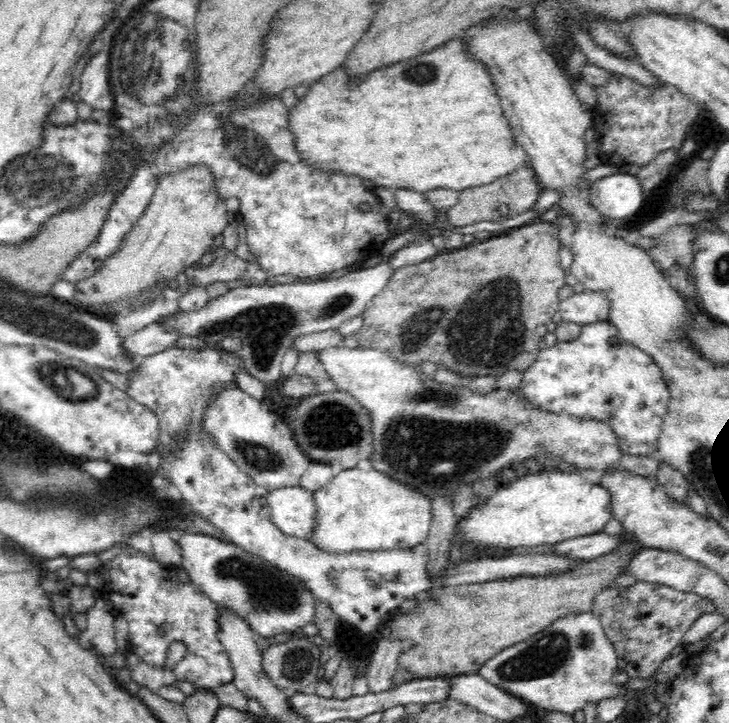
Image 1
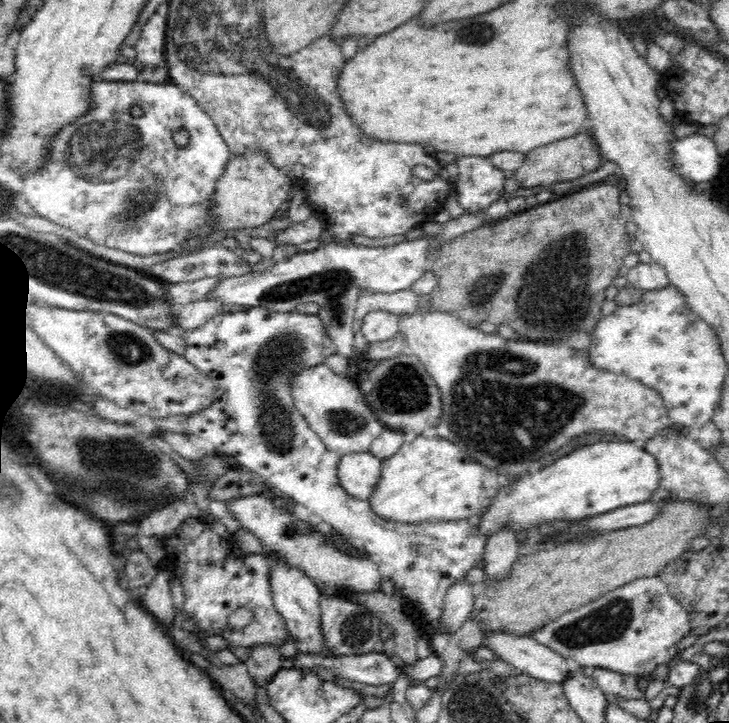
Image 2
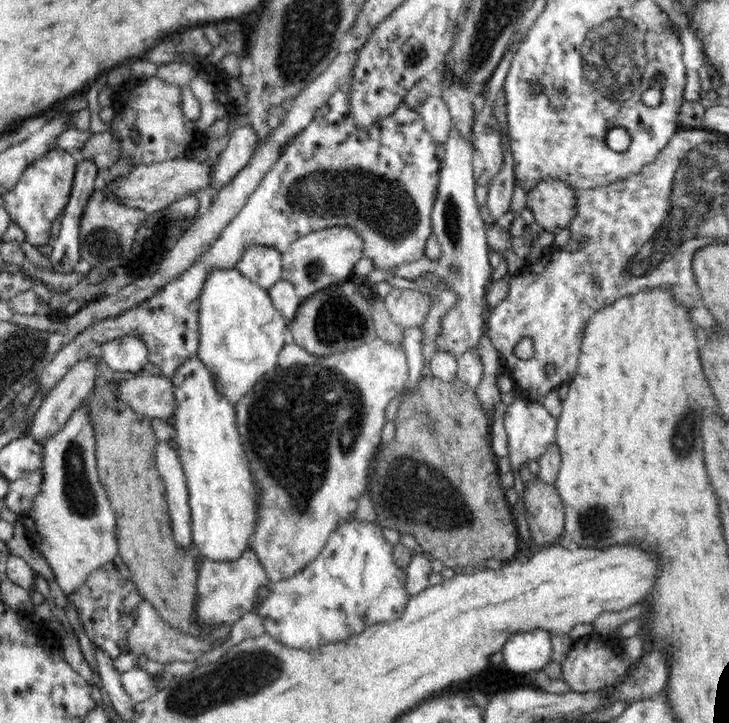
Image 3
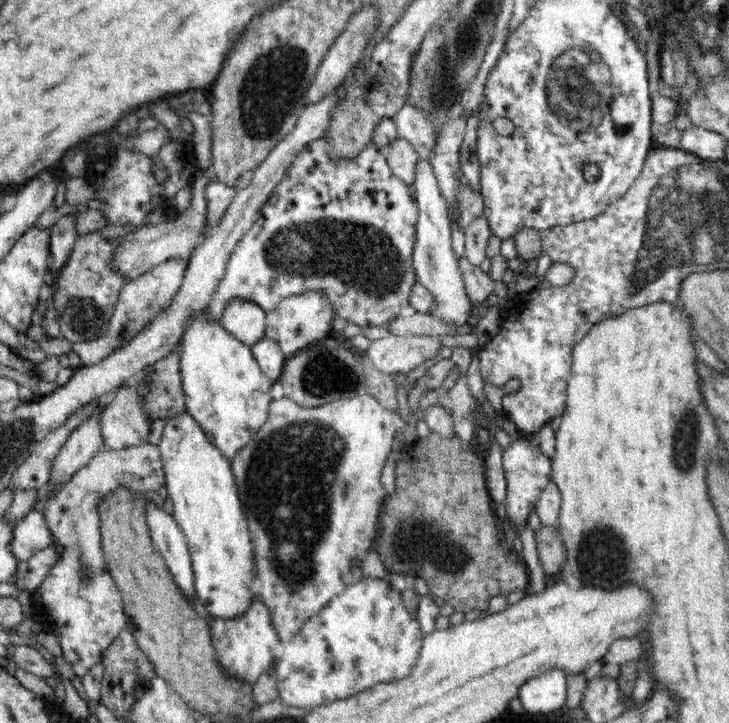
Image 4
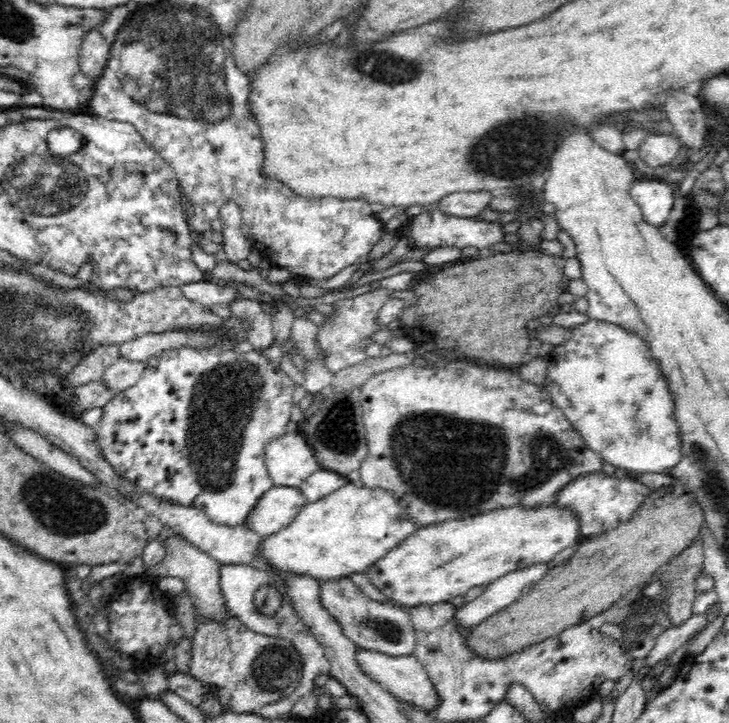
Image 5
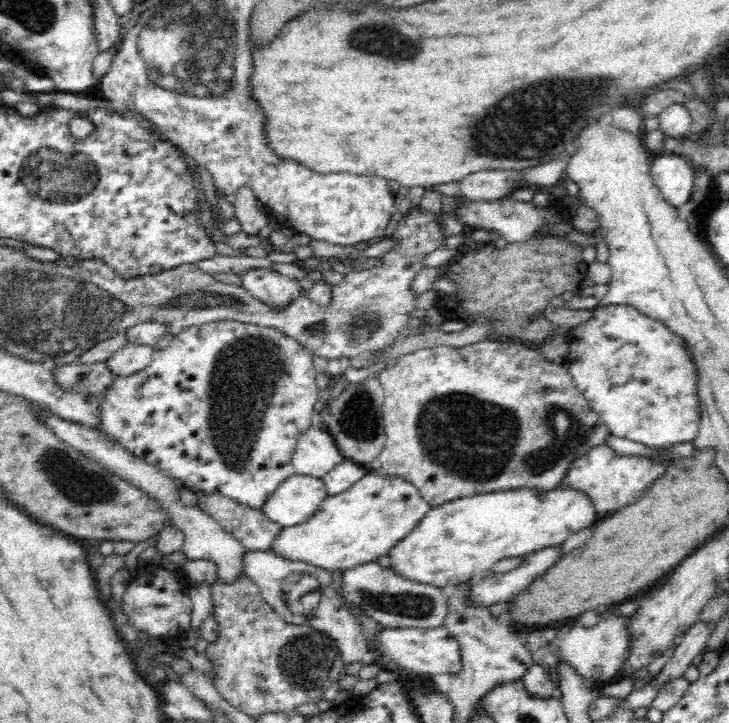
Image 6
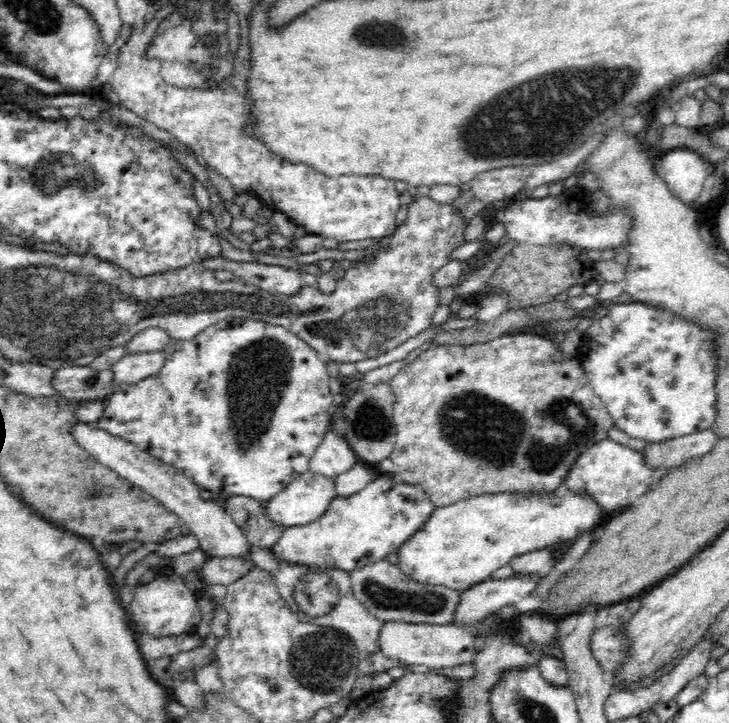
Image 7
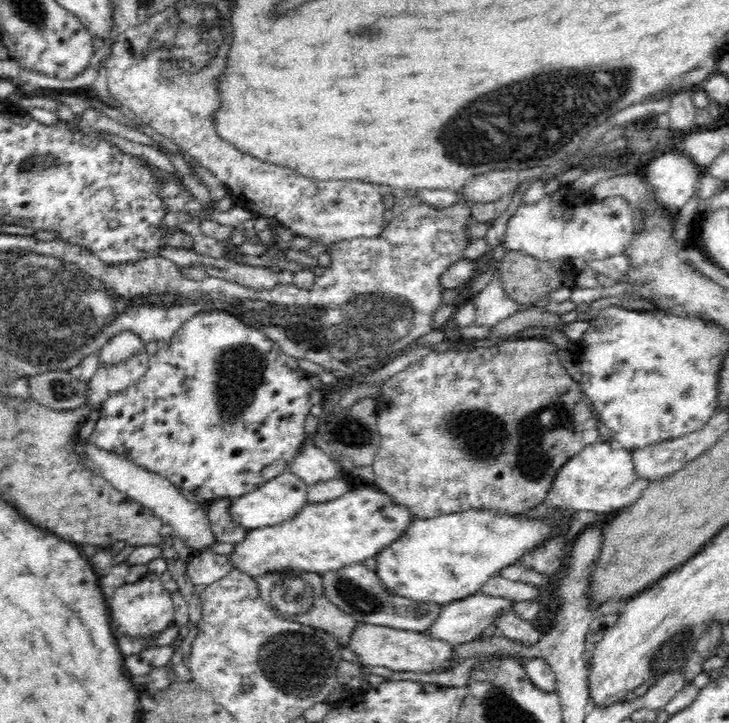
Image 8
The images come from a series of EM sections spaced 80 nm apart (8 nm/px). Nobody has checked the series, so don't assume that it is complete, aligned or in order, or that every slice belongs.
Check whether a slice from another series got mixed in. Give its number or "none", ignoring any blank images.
none

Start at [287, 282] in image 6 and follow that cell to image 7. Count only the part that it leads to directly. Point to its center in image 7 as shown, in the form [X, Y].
[276, 280]

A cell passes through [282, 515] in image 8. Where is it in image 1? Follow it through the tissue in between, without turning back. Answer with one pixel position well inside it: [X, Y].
[292, 510]

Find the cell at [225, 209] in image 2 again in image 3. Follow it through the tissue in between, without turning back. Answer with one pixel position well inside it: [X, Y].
[553, 203]

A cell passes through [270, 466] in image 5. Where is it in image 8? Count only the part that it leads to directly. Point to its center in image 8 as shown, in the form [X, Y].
[312, 466]

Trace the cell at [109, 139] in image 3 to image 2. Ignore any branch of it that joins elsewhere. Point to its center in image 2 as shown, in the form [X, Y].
[264, 661]

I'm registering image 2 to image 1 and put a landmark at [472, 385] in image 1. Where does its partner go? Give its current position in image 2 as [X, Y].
[537, 351]

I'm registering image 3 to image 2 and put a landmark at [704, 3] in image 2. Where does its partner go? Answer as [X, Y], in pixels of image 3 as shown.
[681, 676]

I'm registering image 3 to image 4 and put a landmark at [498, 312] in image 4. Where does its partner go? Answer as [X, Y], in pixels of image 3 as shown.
[513, 271]

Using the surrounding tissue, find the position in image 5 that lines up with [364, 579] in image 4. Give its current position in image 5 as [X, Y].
[546, 384]

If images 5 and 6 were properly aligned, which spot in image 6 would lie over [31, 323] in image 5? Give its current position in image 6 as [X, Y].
[44, 308]

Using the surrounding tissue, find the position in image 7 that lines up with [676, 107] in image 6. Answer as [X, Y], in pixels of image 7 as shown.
[685, 101]

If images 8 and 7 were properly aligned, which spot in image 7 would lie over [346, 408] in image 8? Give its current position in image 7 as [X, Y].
[363, 404]

